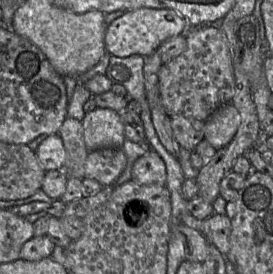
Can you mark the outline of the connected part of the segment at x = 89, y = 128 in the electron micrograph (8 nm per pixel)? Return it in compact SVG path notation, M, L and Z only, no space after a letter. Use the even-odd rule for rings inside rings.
M96 108L82 121L84 142L89 151L103 148L121 148L125 142L124 125L120 113Z

